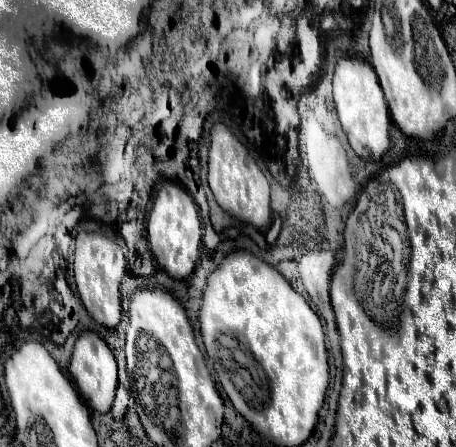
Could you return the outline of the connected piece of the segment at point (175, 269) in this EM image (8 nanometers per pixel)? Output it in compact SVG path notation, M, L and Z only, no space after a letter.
M173 181L161 183L147 221L147 241L157 265L173 279L187 279L201 257L201 239L203 231L193 197Z

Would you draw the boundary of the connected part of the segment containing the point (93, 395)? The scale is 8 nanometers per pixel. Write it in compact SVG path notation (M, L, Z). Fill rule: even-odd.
M83 331L79 335L75 349L73 349L71 363L69 363L69 375L75 381L81 399L87 403L87 407L93 413L111 411L113 401L115 401L115 389L117 389L117 363L115 363L113 351L99 335L91 331Z

